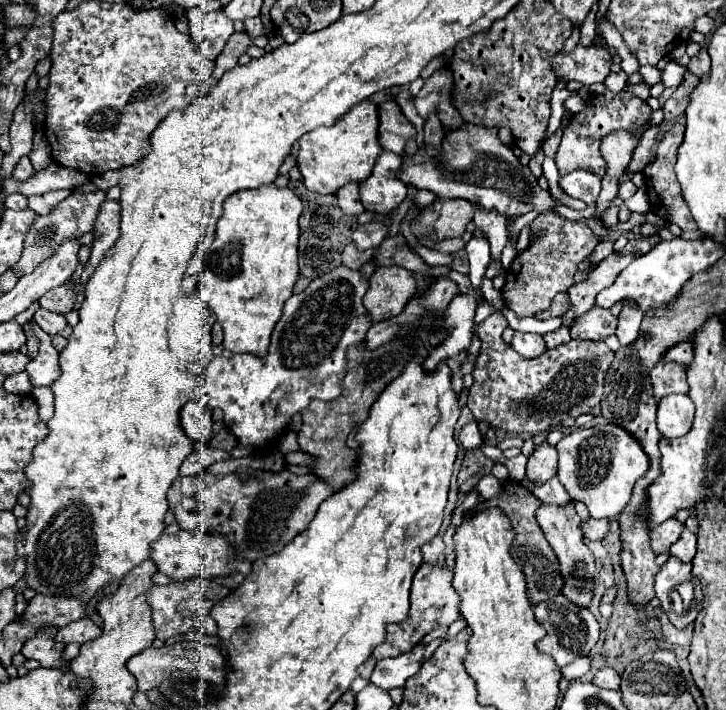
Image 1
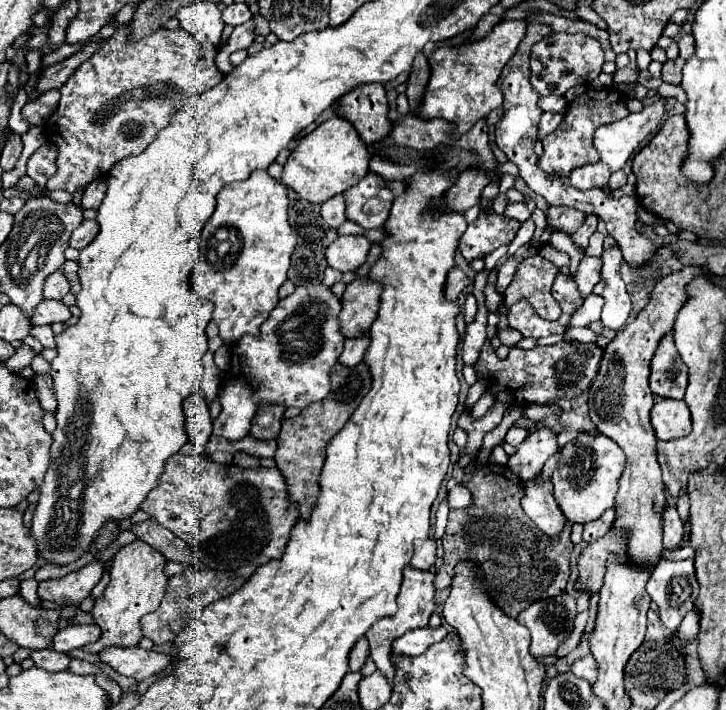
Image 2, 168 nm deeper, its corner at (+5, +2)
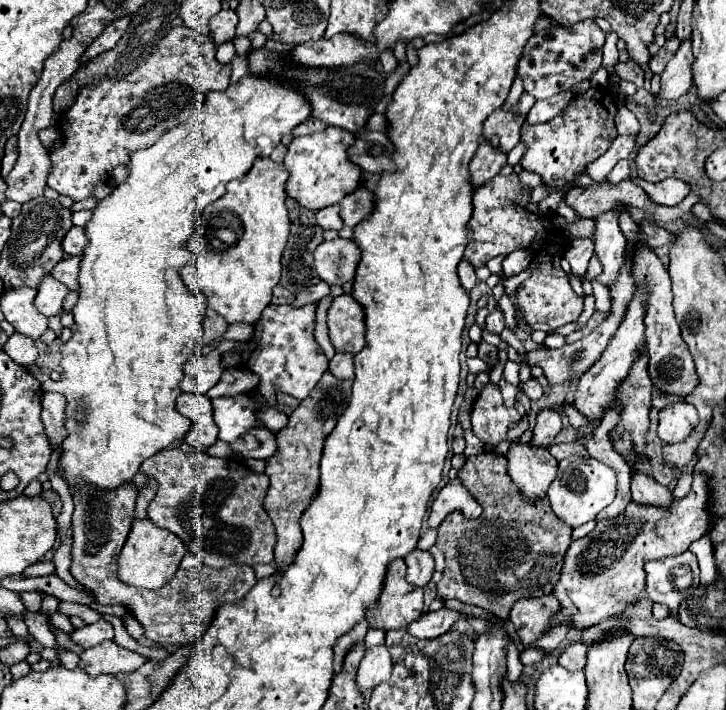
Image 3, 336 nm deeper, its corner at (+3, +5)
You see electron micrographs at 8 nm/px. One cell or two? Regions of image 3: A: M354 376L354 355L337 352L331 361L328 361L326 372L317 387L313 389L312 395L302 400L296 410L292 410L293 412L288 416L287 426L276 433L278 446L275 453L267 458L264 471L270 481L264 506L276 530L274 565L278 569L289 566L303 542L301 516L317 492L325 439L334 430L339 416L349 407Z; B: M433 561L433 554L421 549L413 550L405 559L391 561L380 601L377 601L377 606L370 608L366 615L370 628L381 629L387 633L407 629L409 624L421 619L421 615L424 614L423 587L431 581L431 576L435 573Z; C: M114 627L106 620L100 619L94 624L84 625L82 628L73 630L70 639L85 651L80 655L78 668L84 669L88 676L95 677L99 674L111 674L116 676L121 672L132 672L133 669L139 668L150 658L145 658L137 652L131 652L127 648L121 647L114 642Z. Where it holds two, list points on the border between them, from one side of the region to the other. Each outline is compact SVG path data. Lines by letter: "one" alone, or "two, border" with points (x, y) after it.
A: two, border (327, 369), (340, 378), (353, 379)
B: two, border (404, 559), (406, 579), (415, 586), (422, 588)
C: two, border (112, 640), (106, 639), (84, 649)

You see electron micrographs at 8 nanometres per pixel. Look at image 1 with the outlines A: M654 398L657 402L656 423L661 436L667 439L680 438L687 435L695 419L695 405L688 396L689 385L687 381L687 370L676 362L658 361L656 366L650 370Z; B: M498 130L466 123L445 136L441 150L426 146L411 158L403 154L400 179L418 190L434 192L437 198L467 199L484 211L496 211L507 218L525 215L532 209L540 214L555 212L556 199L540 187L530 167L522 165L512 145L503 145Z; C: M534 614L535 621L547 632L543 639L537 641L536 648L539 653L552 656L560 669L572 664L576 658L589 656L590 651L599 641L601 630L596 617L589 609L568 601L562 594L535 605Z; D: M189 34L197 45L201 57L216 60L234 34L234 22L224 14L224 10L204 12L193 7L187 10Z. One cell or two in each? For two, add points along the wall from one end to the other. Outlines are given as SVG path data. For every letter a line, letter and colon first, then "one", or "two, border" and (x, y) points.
A: two, border (687, 394), (670, 393), (657, 400)
B: one
C: one
D: one

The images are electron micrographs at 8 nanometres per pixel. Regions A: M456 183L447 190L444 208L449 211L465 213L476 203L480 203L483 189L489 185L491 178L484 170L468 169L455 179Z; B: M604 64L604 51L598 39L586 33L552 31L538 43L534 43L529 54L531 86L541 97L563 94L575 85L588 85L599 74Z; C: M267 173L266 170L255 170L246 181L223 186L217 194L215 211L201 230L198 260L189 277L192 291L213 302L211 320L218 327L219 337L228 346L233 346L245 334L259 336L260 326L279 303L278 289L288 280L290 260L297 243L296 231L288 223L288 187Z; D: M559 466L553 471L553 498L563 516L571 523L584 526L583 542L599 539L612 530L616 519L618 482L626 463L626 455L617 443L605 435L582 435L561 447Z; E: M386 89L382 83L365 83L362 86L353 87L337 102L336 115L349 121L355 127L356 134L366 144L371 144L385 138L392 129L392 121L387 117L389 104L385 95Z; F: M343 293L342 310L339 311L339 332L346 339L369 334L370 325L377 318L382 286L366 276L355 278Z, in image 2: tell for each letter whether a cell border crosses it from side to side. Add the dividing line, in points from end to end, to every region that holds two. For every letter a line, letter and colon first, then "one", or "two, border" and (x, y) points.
A: one
B: one
C: one
D: two, border (614, 506), (611, 506), (595, 520), (588, 522), (584, 526)
E: one
F: one

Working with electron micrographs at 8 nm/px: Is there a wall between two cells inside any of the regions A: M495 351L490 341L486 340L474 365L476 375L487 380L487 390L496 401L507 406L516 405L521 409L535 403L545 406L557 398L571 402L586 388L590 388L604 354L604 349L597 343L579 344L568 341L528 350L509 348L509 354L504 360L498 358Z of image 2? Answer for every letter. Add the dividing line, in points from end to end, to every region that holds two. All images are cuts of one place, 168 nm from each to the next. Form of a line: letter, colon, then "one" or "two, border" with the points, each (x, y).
A: one

